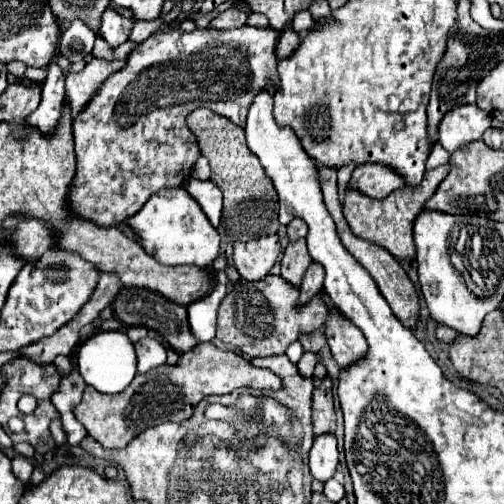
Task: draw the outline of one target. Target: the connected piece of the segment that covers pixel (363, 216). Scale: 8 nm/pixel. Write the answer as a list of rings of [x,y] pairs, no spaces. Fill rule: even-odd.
[[[448,164],[438,166],[434,170],[428,170],[428,172],[424,172],[424,178],[422,178],[418,188],[410,188],[410,186],[398,188],[396,192],[392,192],[384,200],[372,200],[372,198],[368,198],[368,196],[364,196],[360,192],[348,190],[344,194],[344,218],[346,218],[346,222],[350,226],[350,230],[358,238],[364,238],[364,240],[368,240],[368,242],[372,242],[376,246],[382,246],[392,256],[396,256],[398,262],[416,260],[416,248],[414,248],[414,240],[412,240],[414,220],[424,210],[426,200],[436,192],[438,184],[444,180],[448,170],[450,170]]]

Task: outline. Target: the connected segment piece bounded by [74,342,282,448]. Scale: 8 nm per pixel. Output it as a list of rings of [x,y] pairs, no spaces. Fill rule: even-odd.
[[[208,342],[208,344],[198,344],[190,352],[180,354],[178,364],[174,364],[174,366],[162,364],[158,368],[148,370],[146,374],[138,374],[132,380],[132,384],[128,388],[124,388],[122,392],[118,392],[118,394],[102,394],[96,388],[86,386],[80,404],[74,408],[74,414],[84,424],[86,432],[94,440],[98,440],[104,448],[124,448],[130,440],[134,440],[134,436],[138,436],[140,432],[144,432],[150,426],[162,424],[164,420],[170,420],[170,422],[188,420],[192,416],[192,412],[194,412],[194,406],[204,396],[210,396],[210,394],[230,394],[236,388],[244,388],[244,386],[246,388],[256,388],[256,390],[274,390],[276,392],[276,390],[282,388],[282,378],[278,378],[276,374],[272,374],[266,368],[252,366],[244,356],[238,356],[238,354],[234,354],[230,350],[222,350],[222,348],[214,346],[212,342]]]

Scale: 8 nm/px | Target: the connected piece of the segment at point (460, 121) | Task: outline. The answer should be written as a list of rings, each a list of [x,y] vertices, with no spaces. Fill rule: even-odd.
[[[476,104],[452,108],[440,120],[438,144],[452,154],[456,148],[482,138],[484,130],[490,128],[490,120],[490,114],[478,108]]]

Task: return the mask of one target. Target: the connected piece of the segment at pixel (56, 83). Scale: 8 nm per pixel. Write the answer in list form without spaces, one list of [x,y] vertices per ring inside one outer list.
[[[52,62],[48,78],[42,84],[42,100],[36,112],[28,116],[28,122],[44,134],[54,134],[64,104],[64,74],[56,62]]]

